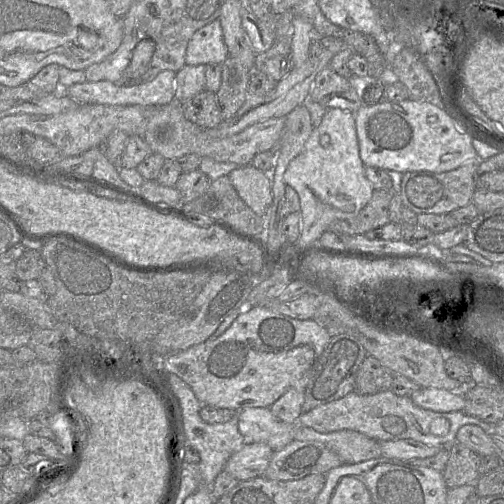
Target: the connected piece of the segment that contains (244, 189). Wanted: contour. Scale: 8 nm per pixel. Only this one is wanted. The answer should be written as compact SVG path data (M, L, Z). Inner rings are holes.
M248 164L234 169L228 176L245 204L257 215L264 216L272 204L270 174Z

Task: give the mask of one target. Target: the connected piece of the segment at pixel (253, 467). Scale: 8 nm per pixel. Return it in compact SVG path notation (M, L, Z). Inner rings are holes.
M246 443L231 455L224 470L238 481L263 476L273 454L272 448L265 443Z

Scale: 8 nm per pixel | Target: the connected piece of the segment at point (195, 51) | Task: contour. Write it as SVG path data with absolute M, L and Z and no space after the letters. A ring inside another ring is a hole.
M215 20L194 32L187 44L185 65L222 64L227 57L222 27Z

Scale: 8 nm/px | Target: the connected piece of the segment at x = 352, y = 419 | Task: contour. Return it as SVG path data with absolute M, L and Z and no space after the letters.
M390 390L372 395L360 395L354 391L346 396L302 413L297 424L319 433L352 430L368 438L383 441L411 439L430 447L449 447L455 442L457 431L464 425L482 428L491 437L493 426L461 412L433 412L416 406L410 397L398 397Z

